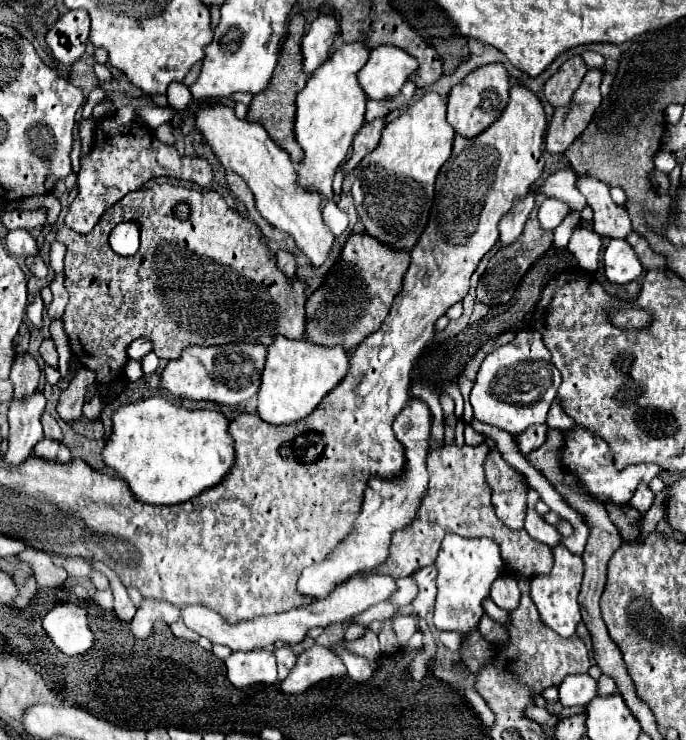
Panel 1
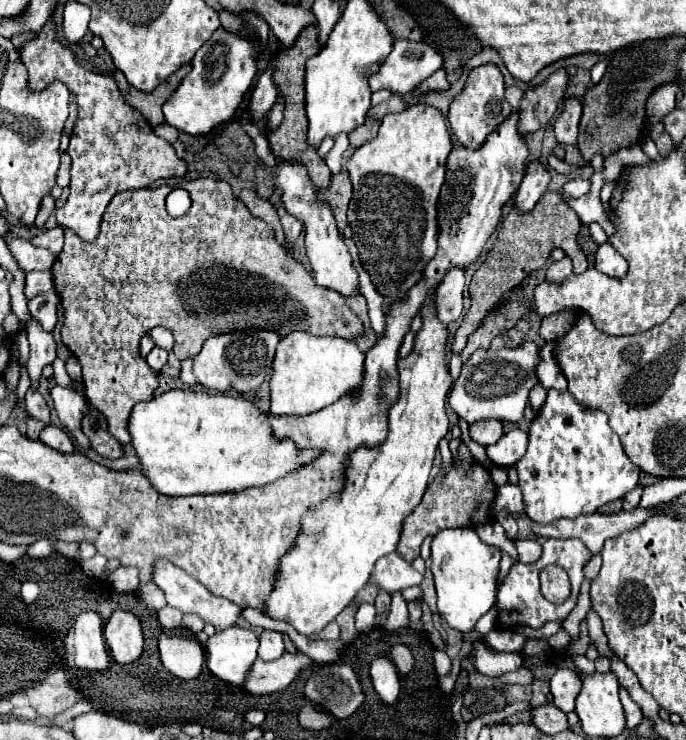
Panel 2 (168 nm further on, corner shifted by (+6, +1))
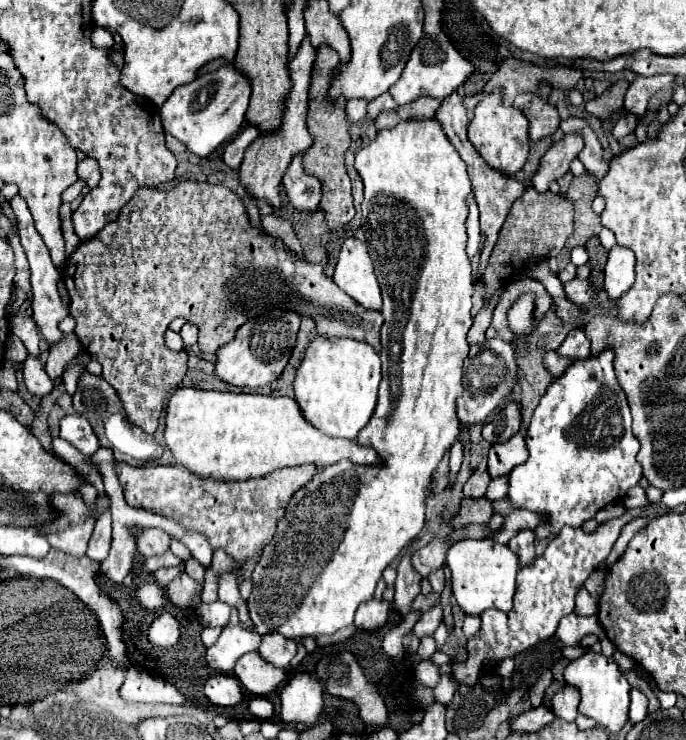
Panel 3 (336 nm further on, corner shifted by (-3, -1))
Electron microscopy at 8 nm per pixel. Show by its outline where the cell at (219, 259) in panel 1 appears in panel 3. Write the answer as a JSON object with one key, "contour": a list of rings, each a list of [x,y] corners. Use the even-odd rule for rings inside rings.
{"contour":[[[182,181],[170,191],[148,187],[136,191],[132,201],[120,211],[114,227],[108,223],[94,239],[78,245],[70,259],[66,259],[68,269],[64,269],[64,285],[70,295],[68,309],[76,319],[74,333],[84,351],[102,365],[102,377],[116,389],[132,425],[152,435],[160,425],[168,393],[180,385],[187,371],[187,351],[168,351],[164,347],[164,331],[176,317],[186,317],[188,323],[198,327],[200,351],[216,351],[232,341],[238,327],[272,309],[312,317],[318,335],[358,339],[380,351],[380,313],[352,301],[324,275],[322,265],[308,263],[296,253],[286,251],[280,239],[262,233],[250,223],[238,195],[226,187],[200,181]]]}

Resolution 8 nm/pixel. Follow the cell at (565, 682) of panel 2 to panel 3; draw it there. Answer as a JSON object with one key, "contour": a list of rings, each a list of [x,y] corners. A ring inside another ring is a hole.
{"contour":[[[564,685],[550,701],[550,707],[556,713],[556,717],[564,721],[574,721],[578,715],[578,703],[580,703],[580,691],[576,687]]]}

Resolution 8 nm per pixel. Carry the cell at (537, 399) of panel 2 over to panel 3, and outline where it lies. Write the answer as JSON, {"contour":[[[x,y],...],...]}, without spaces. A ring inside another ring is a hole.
{"contour":[[[548,351],[544,353],[544,367],[548,369],[548,373],[552,375],[552,379],[560,377],[564,373],[564,367],[570,365],[570,359],[560,357],[556,351]]]}

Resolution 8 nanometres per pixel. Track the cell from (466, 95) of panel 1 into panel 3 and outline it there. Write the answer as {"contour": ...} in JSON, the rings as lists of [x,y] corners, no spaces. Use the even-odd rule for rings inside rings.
{"contour":[[[498,87],[476,105],[468,125],[468,139],[490,167],[504,175],[512,175],[524,167],[528,157],[528,119],[520,109],[502,101],[502,89]]]}

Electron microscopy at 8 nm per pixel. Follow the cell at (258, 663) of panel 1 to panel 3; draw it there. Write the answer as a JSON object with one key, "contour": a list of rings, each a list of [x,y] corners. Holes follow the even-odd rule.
{"contour":[[[224,627],[218,641],[208,647],[206,661],[208,665],[224,675],[232,675],[238,659],[260,647],[262,637],[256,631],[244,627]]]}

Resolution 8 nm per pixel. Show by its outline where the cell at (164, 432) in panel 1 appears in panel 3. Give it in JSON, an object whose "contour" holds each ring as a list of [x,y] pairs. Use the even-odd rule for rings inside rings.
{"contour":[[[176,389],[170,397],[170,405],[164,421],[164,443],[176,457],[176,465],[188,469],[198,479],[216,479],[216,481],[248,481],[266,477],[278,469],[296,467],[296,465],[332,465],[342,459],[352,463],[372,465],[378,463],[376,451],[368,447],[358,447],[348,439],[334,439],[328,435],[320,435],[312,429],[304,417],[300,417],[300,409],[296,409],[296,401],[290,397],[272,397],[258,393],[220,393],[220,391],[202,391],[202,389]]]}

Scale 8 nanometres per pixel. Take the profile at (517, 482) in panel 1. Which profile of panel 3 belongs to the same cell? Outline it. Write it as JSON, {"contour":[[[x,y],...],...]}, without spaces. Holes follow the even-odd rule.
{"contour":[[[522,529],[522,531],[518,531],[518,533],[508,541],[508,547],[518,555],[522,567],[524,567],[524,565],[530,565],[530,563],[534,561],[534,557],[536,557],[534,539],[536,539],[536,535],[534,535],[532,531]]]}

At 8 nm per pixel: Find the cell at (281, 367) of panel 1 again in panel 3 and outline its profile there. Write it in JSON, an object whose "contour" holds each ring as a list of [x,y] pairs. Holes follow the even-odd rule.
{"contour":[[[316,337],[308,343],[294,375],[294,399],[302,417],[320,433],[356,439],[376,407],[380,385],[380,357],[372,345],[342,337]]]}

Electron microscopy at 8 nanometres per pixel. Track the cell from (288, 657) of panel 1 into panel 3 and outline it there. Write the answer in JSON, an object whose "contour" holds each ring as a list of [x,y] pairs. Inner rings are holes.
{"contour":[[[268,633],[262,637],[262,645],[258,653],[278,665],[278,667],[288,667],[292,657],[296,655],[296,641],[294,639],[284,639],[280,633]]]}

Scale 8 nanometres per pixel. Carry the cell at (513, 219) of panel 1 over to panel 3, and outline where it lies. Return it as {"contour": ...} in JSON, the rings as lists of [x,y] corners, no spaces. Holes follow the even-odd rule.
{"contour":[[[566,135],[562,141],[554,143],[538,163],[538,171],[532,179],[532,185],[536,191],[544,193],[548,191],[552,181],[558,181],[564,177],[564,173],[570,171],[572,159],[580,153],[582,149],[582,137],[580,135]]]}

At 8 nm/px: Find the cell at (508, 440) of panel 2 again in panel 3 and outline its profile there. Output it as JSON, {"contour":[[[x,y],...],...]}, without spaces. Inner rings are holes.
{"contour":[[[516,433],[510,441],[492,445],[490,455],[488,455],[488,473],[490,477],[510,475],[512,469],[522,465],[526,459],[528,459],[526,437],[522,433]]]}

